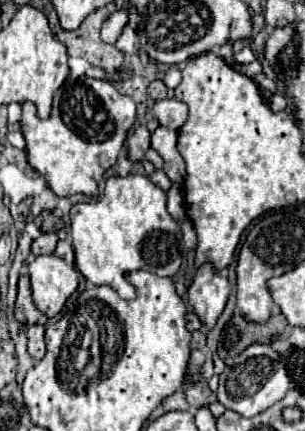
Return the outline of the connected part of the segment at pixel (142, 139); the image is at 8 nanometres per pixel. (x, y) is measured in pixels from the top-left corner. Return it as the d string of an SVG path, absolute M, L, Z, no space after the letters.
M139 125L133 135L127 139L127 149L129 149L129 161L143 161L145 153L149 149L149 131L145 125Z

